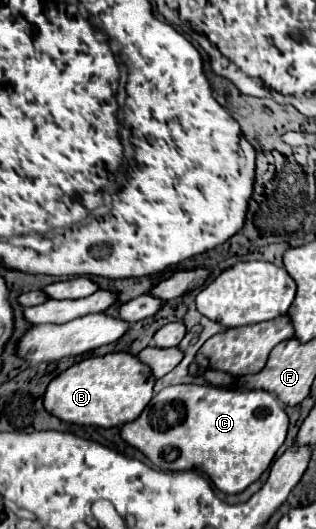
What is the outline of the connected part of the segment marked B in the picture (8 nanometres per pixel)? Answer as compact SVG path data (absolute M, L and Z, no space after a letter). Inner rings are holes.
M110 352L106 356L86 358L60 372L46 388L44 408L56 418L80 424L114 428L136 420L152 400L156 378L150 368L128 352Z

